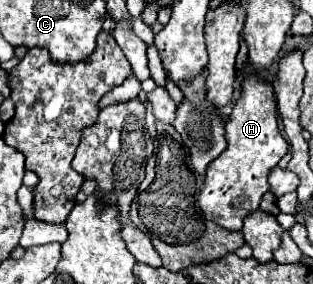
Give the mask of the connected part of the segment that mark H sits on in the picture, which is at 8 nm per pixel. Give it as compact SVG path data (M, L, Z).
M250 76L242 84L242 96L236 102L226 124L226 150L208 166L198 206L204 216L226 230L242 230L242 220L258 210L262 196L270 190L268 176L288 152L288 142L282 138L276 120L276 100L270 84Z

